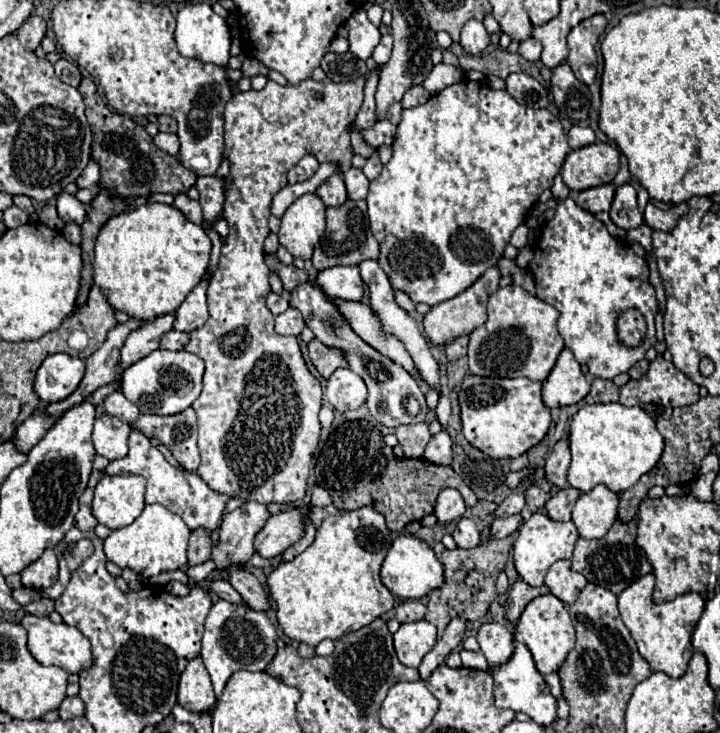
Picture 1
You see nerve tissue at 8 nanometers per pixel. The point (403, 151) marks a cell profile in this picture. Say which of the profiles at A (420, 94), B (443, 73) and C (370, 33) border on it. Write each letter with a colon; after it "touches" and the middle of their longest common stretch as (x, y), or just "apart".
A: touches (418, 104)
B: touches (448, 86)
C: apart

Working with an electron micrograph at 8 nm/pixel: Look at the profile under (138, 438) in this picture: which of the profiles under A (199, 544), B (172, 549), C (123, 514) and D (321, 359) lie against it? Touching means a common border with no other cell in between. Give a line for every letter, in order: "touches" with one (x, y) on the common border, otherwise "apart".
A: touches (201, 527)
B: touches (171, 512)
C: touches (135, 474)
D: apart

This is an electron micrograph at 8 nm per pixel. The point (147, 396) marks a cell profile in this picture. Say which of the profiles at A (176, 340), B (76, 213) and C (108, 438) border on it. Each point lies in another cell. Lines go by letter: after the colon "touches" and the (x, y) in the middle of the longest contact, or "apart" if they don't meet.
A: touches (170, 350)
B: apart
C: apart

